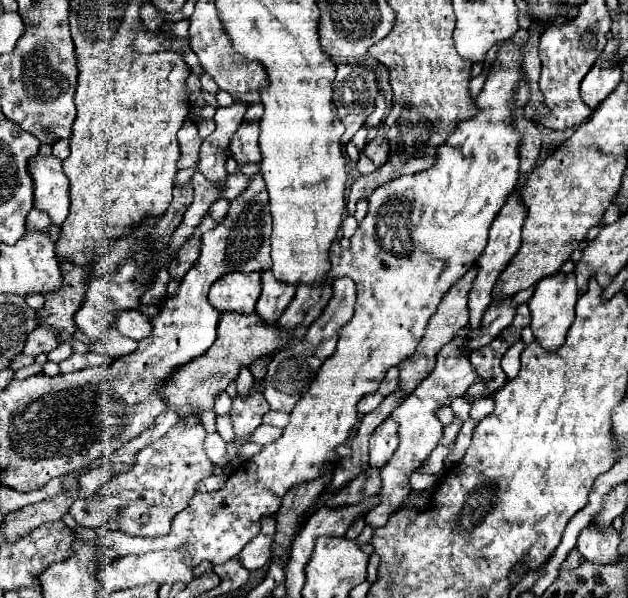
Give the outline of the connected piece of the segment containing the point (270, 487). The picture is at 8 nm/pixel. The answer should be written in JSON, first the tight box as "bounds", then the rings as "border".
{"bounds":[75,44,523,568],"border":[[[507,44],[507,46],[501,48],[497,60],[493,62],[493,74],[489,74],[489,78],[487,78],[487,82],[485,82],[481,94],[475,98],[475,102],[477,102],[477,106],[481,108],[481,112],[479,112],[475,118],[461,122],[459,128],[455,130],[455,134],[451,134],[451,136],[447,138],[447,142],[445,142],[443,146],[437,148],[437,162],[433,164],[433,168],[429,168],[429,170],[425,170],[425,172],[419,172],[419,174],[413,174],[413,176],[401,176],[401,178],[397,178],[397,180],[391,180],[391,182],[385,182],[385,184],[377,186],[377,188],[371,192],[371,196],[367,198],[369,210],[367,210],[367,216],[359,222],[359,230],[357,230],[357,232],[353,234],[353,238],[351,238],[351,248],[342,247],[338,241],[332,243],[331,248],[329,249],[329,259],[331,260],[331,272],[329,272],[329,278],[335,278],[335,276],[349,276],[349,278],[353,278],[353,282],[357,284],[357,304],[355,304],[355,314],[353,314],[353,318],[351,318],[345,326],[341,326],[341,330],[339,330],[339,342],[337,342],[335,354],[323,362],[323,366],[319,368],[317,376],[313,378],[309,390],[307,390],[307,392],[301,396],[301,400],[295,404],[295,408],[293,408],[293,412],[291,412],[291,420],[289,420],[287,428],[283,430],[281,438],[275,440],[275,442],[271,442],[271,444],[267,444],[267,446],[263,446],[259,454],[255,454],[255,456],[253,456],[243,468],[239,468],[237,472],[233,472],[233,474],[229,476],[227,484],[225,484],[221,490],[217,490],[217,492],[209,492],[209,494],[199,494],[199,492],[197,492],[197,494],[191,498],[189,506],[173,518],[171,532],[169,532],[167,536],[163,536],[163,538],[159,538],[159,540],[143,540],[143,538],[139,538],[139,536],[127,536],[127,534],[123,534],[123,532],[107,530],[105,526],[101,526],[101,528],[95,528],[95,530],[89,530],[89,528],[77,528],[75,534],[77,534],[79,540],[85,540],[85,542],[99,542],[99,544],[105,544],[105,546],[109,546],[109,548],[115,548],[117,556],[143,554],[143,552],[147,552],[147,550],[163,550],[163,548],[165,548],[165,550],[175,550],[175,548],[187,546],[187,548],[189,548],[187,566],[193,568],[193,566],[197,566],[197,564],[203,562],[203,560],[209,560],[209,562],[217,562],[217,564],[221,564],[221,562],[227,562],[227,560],[235,558],[235,556],[241,552],[241,548],[243,548],[251,538],[254,538],[259,534],[259,531],[257,531],[257,524],[259,524],[263,516],[275,514],[275,512],[279,510],[281,500],[283,500],[285,492],[287,492],[291,486],[295,486],[295,484],[299,484],[299,482],[305,482],[305,480],[313,480],[315,476],[319,476],[321,466],[327,464],[327,462],[337,464],[335,448],[337,448],[339,444],[343,444],[343,442],[349,438],[349,434],[351,434],[351,430],[353,430],[353,426],[355,426],[355,422],[357,422],[357,402],[359,402],[365,394],[375,392],[375,390],[379,388],[381,380],[385,378],[385,374],[387,374],[387,370],[389,370],[391,366],[397,366],[397,364],[401,364],[403,360],[411,358],[411,354],[415,352],[419,340],[423,338],[425,328],[427,328],[427,324],[429,324],[429,318],[435,314],[435,310],[437,310],[441,298],[447,294],[447,290],[449,290],[449,288],[451,288],[451,286],[453,286],[453,284],[455,284],[455,282],[457,282],[457,280],[459,280],[459,278],[461,278],[461,276],[463,276],[463,274],[475,264],[475,260],[481,256],[481,252],[483,252],[483,248],[485,248],[485,244],[487,244],[487,232],[489,232],[489,226],[491,226],[493,218],[497,216],[499,208],[505,204],[507,196],[509,196],[509,194],[513,192],[513,188],[517,186],[517,180],[519,180],[519,172],[517,172],[517,168],[519,168],[519,158],[517,158],[517,156],[519,156],[519,152],[517,152],[517,150],[519,150],[519,132],[515,132],[515,128],[511,126],[511,120],[513,120],[513,118],[511,118],[511,110],[513,110],[513,90],[515,90],[515,86],[517,86],[517,82],[519,82],[519,78],[521,78],[521,64],[523,64],[521,48],[523,48],[521,44]]]}

